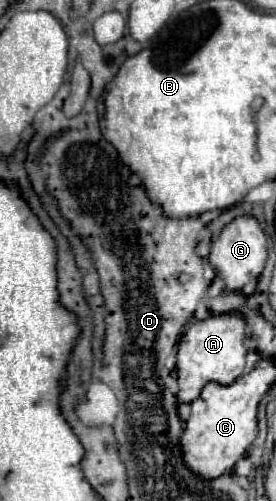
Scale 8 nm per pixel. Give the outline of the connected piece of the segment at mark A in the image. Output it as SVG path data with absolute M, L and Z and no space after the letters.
M213 315L197 325L191 325L177 351L177 403L183 405L197 399L209 381L217 381L219 385L231 385L237 381L237 377L243 373L247 357L245 339L245 321L241 315Z

